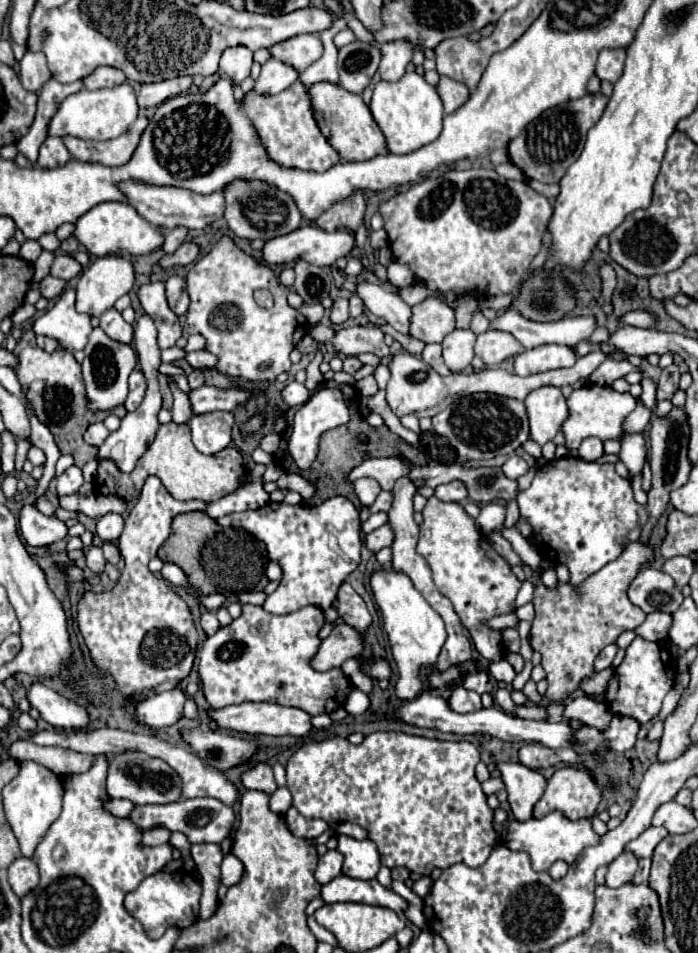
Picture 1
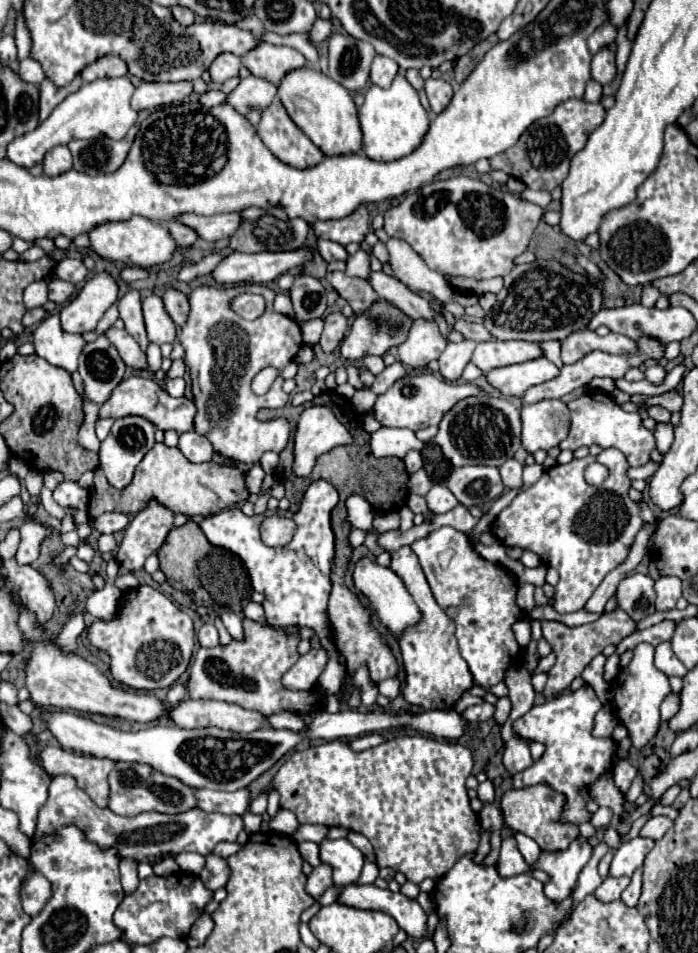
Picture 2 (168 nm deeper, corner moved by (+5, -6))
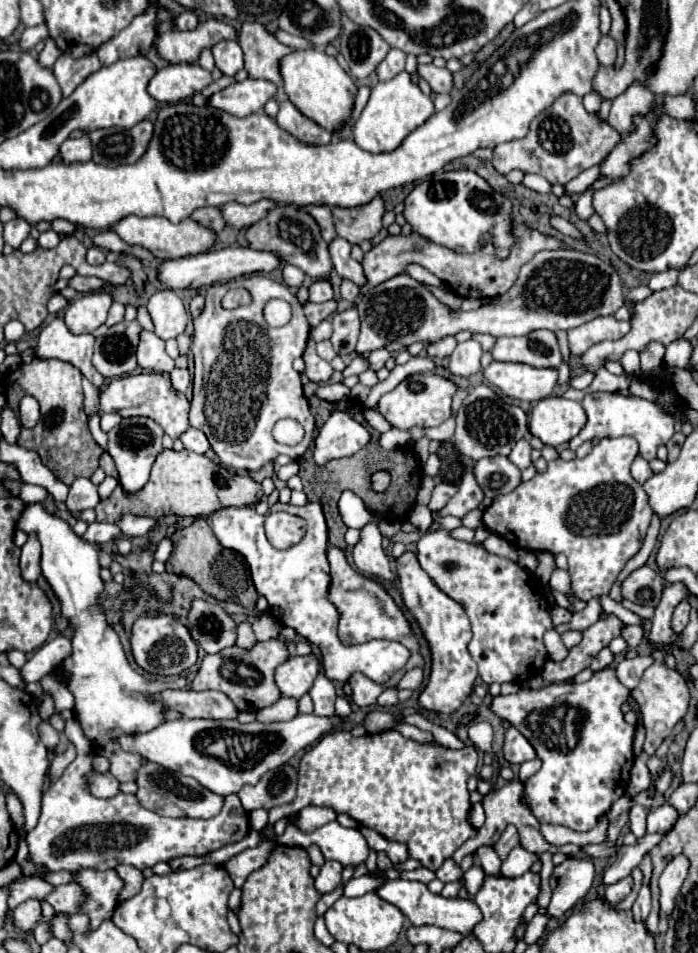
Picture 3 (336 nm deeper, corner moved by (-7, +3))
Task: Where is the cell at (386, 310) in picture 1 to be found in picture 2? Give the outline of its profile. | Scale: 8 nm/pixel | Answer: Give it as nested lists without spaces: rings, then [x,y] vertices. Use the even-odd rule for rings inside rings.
[[[328,271],[326,281],[340,293],[340,297],[344,297],[350,303],[354,313],[360,313],[366,307],[370,307],[374,301],[378,301],[376,291],[368,281],[358,277],[348,277],[344,271]]]

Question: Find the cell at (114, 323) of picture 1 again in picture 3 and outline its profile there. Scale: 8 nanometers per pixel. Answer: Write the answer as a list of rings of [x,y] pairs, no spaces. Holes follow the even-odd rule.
[[[140,332],[138,344],[138,364],[152,372],[172,372],[174,360],[164,350],[164,340],[158,338],[154,332]]]

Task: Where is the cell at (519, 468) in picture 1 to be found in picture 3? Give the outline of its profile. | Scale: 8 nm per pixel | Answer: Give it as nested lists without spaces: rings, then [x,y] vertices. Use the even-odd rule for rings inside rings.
[[[520,440],[514,448],[512,448],[512,452],[510,452],[510,460],[520,468],[520,470],[526,470],[528,466],[532,466],[532,460],[530,460],[530,444],[526,442],[526,440]]]

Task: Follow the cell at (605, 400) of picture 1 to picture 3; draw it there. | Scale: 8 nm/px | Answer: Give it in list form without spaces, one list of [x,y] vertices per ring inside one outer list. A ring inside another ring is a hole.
[[[594,392],[582,398],[582,406],[586,410],[588,422],[580,430],[578,436],[570,440],[570,448],[576,450],[582,442],[594,438],[618,438],[618,436],[632,436],[640,444],[640,456],[644,460],[656,458],[656,450],[660,444],[666,444],[674,436],[674,420],[662,412],[654,402],[648,402],[638,396],[622,396],[614,392]]]

